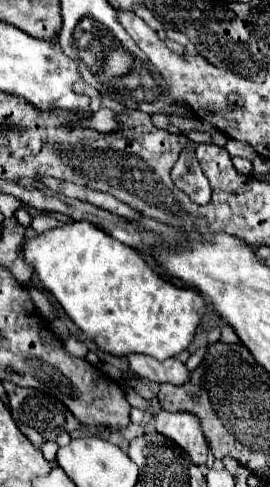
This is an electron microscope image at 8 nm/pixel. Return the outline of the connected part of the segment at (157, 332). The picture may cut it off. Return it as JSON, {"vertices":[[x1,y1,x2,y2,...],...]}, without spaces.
{"vertices":[[75,221,27,239,25,259,37,271,45,289,53,293,87,339,117,357,141,353,159,361,169,359,189,347,195,337,195,329,205,315,205,299,201,293,187,287,175,287,173,283,165,281,135,249,111,239,111,235,103,235,103,231,99,231,99,227,91,227,91,223]]}

